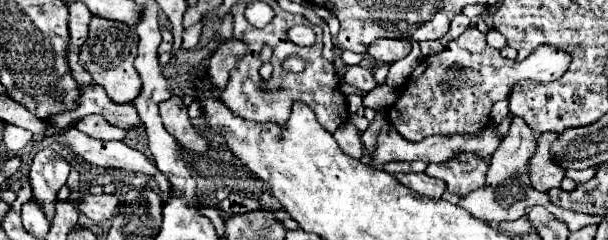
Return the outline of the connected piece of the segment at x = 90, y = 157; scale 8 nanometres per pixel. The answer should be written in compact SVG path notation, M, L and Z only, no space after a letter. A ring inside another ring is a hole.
M75 128L65 130L63 134L55 134L53 136L61 146L69 146L75 154L79 154L83 160L101 166L101 168L119 168L125 172L139 172L139 174L147 174L151 176L161 194L165 198L171 198L173 186L171 182L159 172L159 168L139 150L129 148L125 142L103 142L103 140L95 140Z

